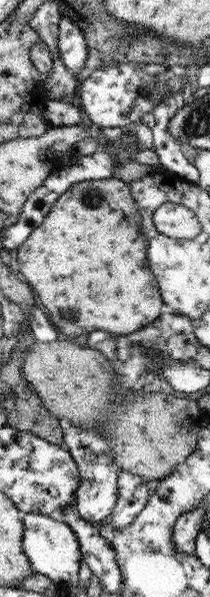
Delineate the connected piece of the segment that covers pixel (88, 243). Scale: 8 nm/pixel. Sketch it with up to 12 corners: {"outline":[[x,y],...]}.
{"outline":[[80,181],[17,248],[59,333],[160,318],[141,211]]}

